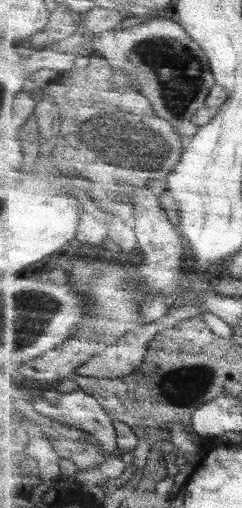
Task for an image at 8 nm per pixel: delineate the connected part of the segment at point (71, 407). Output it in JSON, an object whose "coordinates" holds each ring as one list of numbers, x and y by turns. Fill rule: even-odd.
{"coordinates":[[80,389,62,394,60,399,52,403,37,394,34,395,34,405,41,415,92,433,100,440,106,455,115,457,115,452,118,451,116,427,108,412,94,396]]}

